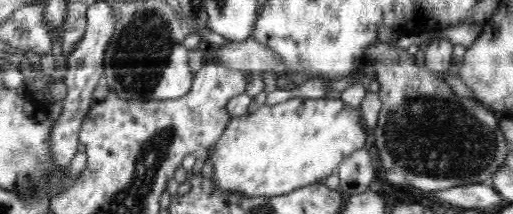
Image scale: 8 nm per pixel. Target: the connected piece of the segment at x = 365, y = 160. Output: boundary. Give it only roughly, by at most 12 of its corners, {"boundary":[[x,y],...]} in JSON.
{"boundary":[[368,148],[344,157],[337,167],[347,198],[365,193],[373,183]]}

